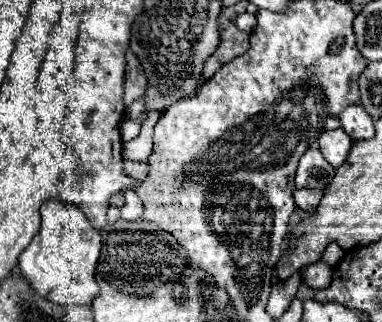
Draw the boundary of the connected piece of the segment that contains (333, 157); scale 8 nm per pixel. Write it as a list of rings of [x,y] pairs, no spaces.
[[[343,129],[325,131],[319,137],[319,149],[333,167],[339,167],[347,159],[347,153],[351,149],[351,139]]]

